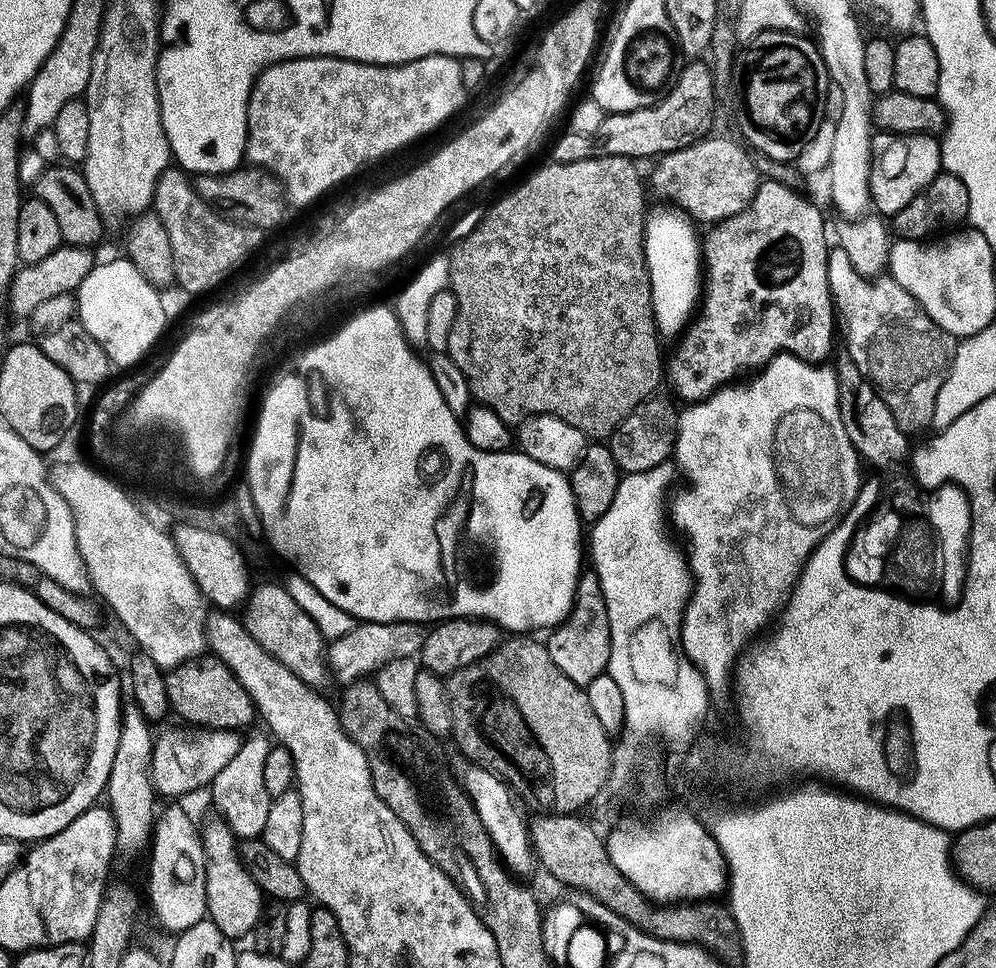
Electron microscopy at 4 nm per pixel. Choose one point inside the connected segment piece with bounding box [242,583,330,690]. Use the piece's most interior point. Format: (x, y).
(272, 618)

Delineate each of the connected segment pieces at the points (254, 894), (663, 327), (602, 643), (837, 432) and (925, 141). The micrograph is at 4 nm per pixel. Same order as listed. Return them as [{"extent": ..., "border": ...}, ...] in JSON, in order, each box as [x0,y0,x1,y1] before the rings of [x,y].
[{"extent":[202,818,266,941],"border":[[[213,818],[208,825],[203,825],[202,839],[206,854],[207,919],[212,920],[230,941],[251,937],[266,907],[266,897],[254,878],[250,878],[246,866],[242,866],[237,837],[233,836],[225,820]]]},{"extent":[644,211,702,337],"border":[[[671,211],[656,212],[653,216],[651,213],[644,226],[644,260],[648,264],[648,277],[652,279],[652,307],[656,309],[659,331],[665,337],[674,335],[676,331],[679,333],[689,323],[702,288],[701,237],[696,237],[691,228],[693,225],[679,211]]]},{"extent":[546,570,610,686],"border":[[[584,570],[576,584],[576,597],[570,614],[561,624],[547,633],[546,647],[554,666],[570,678],[570,682],[587,686],[594,678],[605,675],[610,662],[610,614],[606,610],[606,598],[602,594],[602,582],[594,570]]]},{"extent":[670,354,864,697],"border":[[[781,354],[773,356],[770,363],[759,373],[764,384],[756,384],[749,392],[743,392],[736,386],[725,386],[716,389],[711,396],[706,396],[687,405],[679,413],[676,422],[676,446],[674,463],[682,476],[688,479],[688,485],[670,500],[670,520],[677,524],[688,535],[686,555],[688,567],[692,570],[692,594],[684,607],[684,624],[680,627],[680,644],[688,660],[702,674],[708,687],[709,697],[729,695],[734,684],[734,669],[742,653],[757,639],[756,635],[768,624],[772,615],[783,609],[796,586],[796,579],[804,569],[804,563],[810,554],[836,528],[841,518],[852,508],[860,488],[864,483],[859,456],[846,433],[840,410],[840,381],[836,378],[836,369],[832,366],[817,366],[796,356]]]},{"extent":[868,131,942,218],"border":[[[877,131],[872,137],[872,165],[868,179],[871,207],[877,208],[885,218],[891,218],[898,210],[902,210],[902,206],[924,191],[929,182],[942,171],[940,143],[937,137],[924,136],[921,132],[905,134]]]}]

